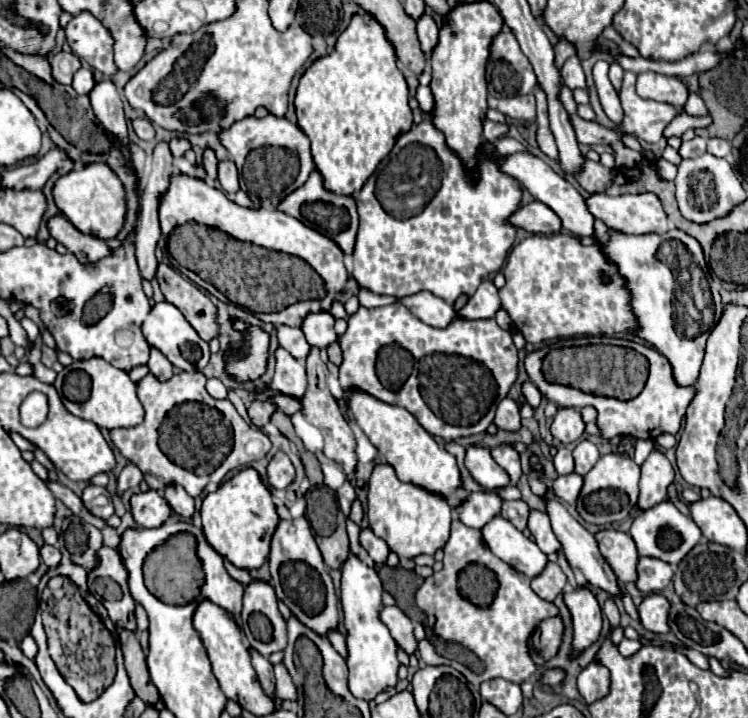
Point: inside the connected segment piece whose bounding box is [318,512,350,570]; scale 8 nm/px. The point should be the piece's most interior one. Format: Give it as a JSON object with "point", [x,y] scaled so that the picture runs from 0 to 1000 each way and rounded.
{"point":[449,765]}

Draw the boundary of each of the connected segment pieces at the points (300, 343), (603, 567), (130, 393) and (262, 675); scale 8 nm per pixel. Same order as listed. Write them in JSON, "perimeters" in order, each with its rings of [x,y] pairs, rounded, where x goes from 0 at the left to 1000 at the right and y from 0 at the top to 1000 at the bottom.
{"perimeters":[[[[372,454],[372,476],[380,487],[385,487],[396,501],[406,504],[414,490],[414,479],[406,474],[406,462],[401,457]]],[[[727,696],[730,699],[730,716],[735,719],[735,727],[738,727],[738,738],[741,744],[746,747],[749,758],[751,758],[751,766],[762,783],[765,791],[775,794],[778,802],[794,816],[794,819],[805,819],[816,827],[824,827],[829,830],[829,822],[826,822],[826,813],[824,813],[824,799],[818,797],[818,791],[813,788],[813,783],[805,777],[802,766],[799,766],[799,758],[797,758],[797,749],[794,744],[789,744],[781,733],[775,733],[765,716],[746,699],[746,696]]],[[[120,499],[110,504],[99,504],[94,513],[86,513],[86,521],[94,518],[112,518],[120,526],[120,552],[118,557],[91,557],[86,554],[86,565],[91,574],[110,585],[120,585],[134,596],[152,599],[152,596],[176,596],[193,585],[190,563],[182,552],[182,535],[171,526],[171,518],[152,513],[136,499]]],[[[334,903],[334,914],[337,914],[337,928],[340,928],[342,939],[345,939],[345,947],[350,953],[350,961],[356,964],[358,972],[369,975],[369,950],[366,950],[364,925],[353,914],[348,914],[342,905],[337,905],[337,903]]]]}

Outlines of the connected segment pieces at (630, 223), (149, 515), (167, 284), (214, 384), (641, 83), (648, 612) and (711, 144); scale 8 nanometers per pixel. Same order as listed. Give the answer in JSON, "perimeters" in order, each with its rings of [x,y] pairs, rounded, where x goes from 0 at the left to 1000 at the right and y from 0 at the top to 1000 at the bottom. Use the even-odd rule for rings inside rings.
{"perimeters":[[[[872,267],[832,270],[832,273],[791,270],[789,276],[783,276],[783,284],[786,284],[786,295],[791,295],[797,306],[805,306],[816,320],[824,320],[824,323],[858,329],[858,326],[888,326],[893,320],[890,295],[882,284],[882,276]]],[[[209,682],[179,688],[174,696],[176,719],[187,735],[211,735],[227,721],[227,705]]],[[[222,368],[211,370],[209,387],[219,415],[246,437],[267,471],[281,474],[291,465],[289,426],[275,409],[270,409],[249,384],[241,384]]],[[[281,526],[281,529],[278,529],[275,543],[278,543],[278,549],[281,549],[283,554],[291,554],[291,557],[299,557],[299,554],[305,552],[302,538],[299,538],[294,529],[289,529],[289,526]]],[[[874,100],[853,103],[850,128],[856,136],[904,145],[904,150],[914,150],[920,139],[920,123],[904,106],[882,106]]],[[[885,827],[864,830],[853,844],[858,872],[872,883],[890,883],[893,880],[893,847],[896,841]]],[[[947,192],[947,212],[955,217],[971,220],[976,214],[976,206],[979,206],[979,201],[968,192]]]]}

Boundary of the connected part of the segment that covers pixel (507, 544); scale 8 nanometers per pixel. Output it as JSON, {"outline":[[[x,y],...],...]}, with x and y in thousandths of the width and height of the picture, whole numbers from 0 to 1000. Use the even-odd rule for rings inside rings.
{"outline":[[[671,719],[655,724],[644,735],[644,747],[666,777],[709,805],[717,805],[733,786],[733,774],[717,760],[717,755],[703,749]]]}

